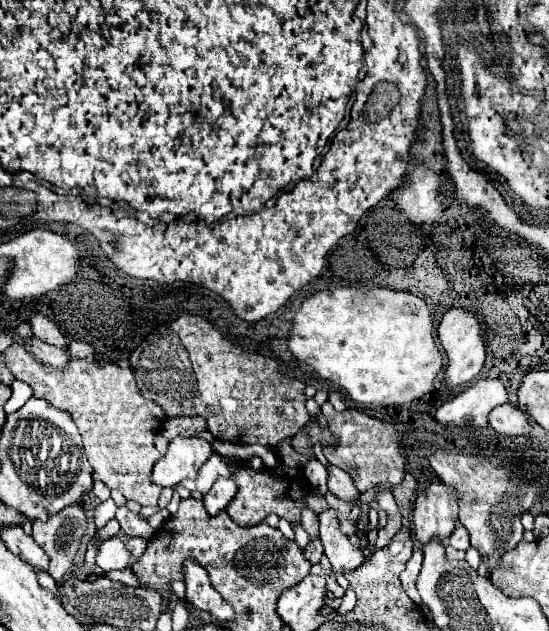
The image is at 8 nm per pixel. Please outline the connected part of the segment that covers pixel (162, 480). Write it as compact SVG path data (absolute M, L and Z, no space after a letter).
M176 437L170 441L168 453L154 465L152 483L160 487L174 487L184 479L196 479L200 467L212 453L210 443L200 437Z

